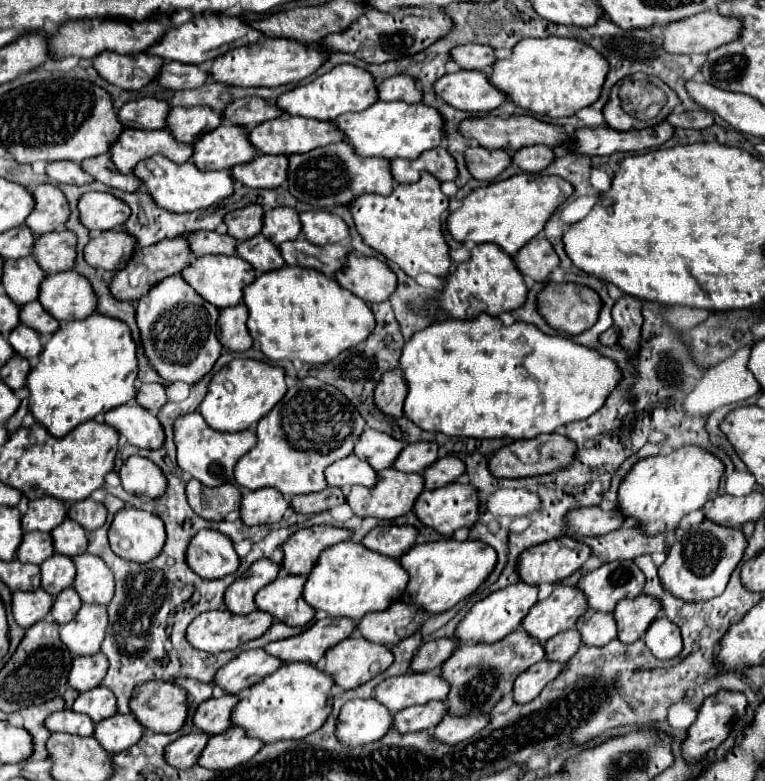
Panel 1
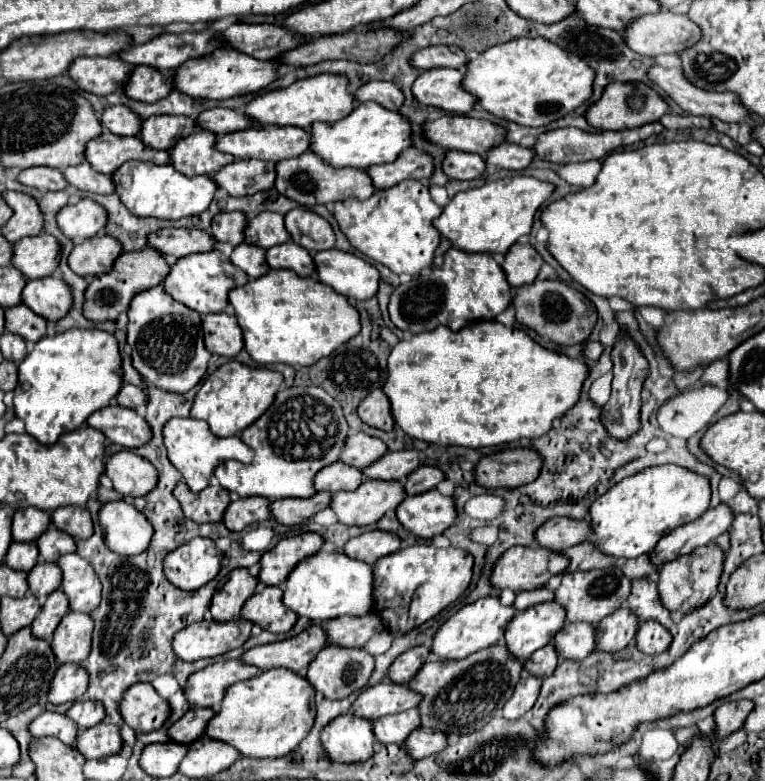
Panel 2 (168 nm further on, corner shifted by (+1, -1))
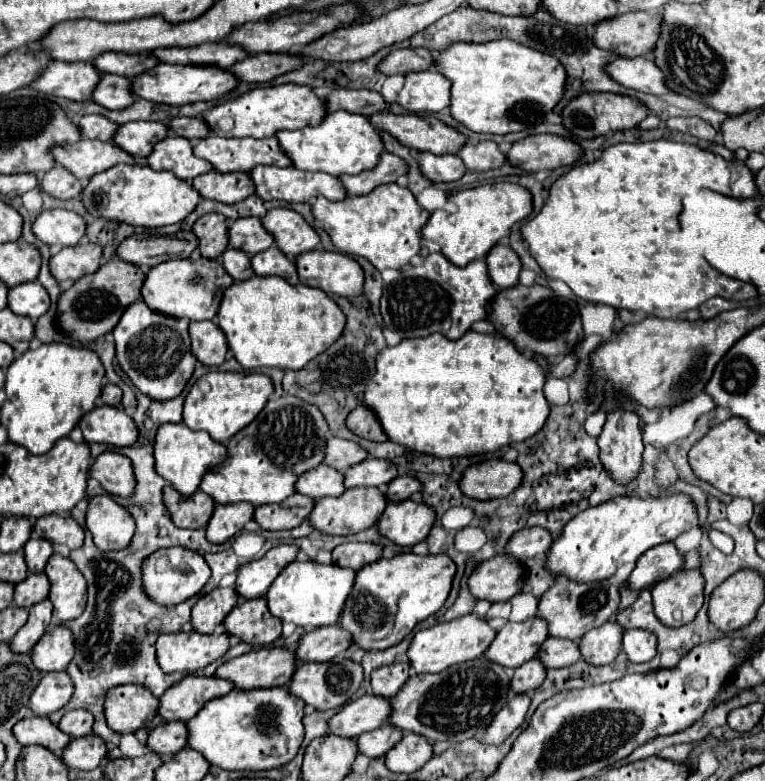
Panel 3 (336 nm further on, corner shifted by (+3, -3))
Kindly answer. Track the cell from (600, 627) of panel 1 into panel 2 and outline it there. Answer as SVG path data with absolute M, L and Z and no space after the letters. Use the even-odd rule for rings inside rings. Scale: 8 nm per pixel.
M568 622L554 638L556 648L562 658L582 660L596 650L594 626L586 626L586 622Z

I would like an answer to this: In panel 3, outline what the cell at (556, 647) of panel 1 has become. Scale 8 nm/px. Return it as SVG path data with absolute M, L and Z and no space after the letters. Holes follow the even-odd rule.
M538 658L528 660L526 664L514 670L510 678L510 690L514 694L528 694L544 682L544 676L546 676L546 668L542 666L542 662Z

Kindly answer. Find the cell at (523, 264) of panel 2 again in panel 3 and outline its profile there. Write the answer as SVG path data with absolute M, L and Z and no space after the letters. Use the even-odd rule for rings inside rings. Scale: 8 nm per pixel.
M502 242L496 244L492 252L488 252L486 256L486 266L494 286L512 288L512 284L518 284L518 274L522 270L522 264L508 244L502 244Z

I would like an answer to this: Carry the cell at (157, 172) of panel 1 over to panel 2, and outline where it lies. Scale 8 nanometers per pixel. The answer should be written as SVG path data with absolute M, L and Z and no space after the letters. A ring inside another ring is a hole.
M126 162L114 174L116 194L122 204L136 216L154 216L162 220L178 220L184 216L202 214L216 196L216 182L210 176L184 176L174 166L158 166L152 162Z

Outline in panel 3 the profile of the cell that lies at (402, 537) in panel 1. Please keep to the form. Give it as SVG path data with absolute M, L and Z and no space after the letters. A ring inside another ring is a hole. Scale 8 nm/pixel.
M348 542L332 550L332 562L342 568L360 570L382 556L382 546L372 542Z

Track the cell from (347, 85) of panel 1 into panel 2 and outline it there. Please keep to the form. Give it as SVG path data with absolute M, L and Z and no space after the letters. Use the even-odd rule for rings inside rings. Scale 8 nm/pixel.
M318 74L312 78L296 80L288 88L266 92L254 98L246 106L246 114L258 120L260 124L278 124L278 126L302 126L308 128L314 122L336 122L346 118L356 108L356 98L348 90L348 78L344 74Z

